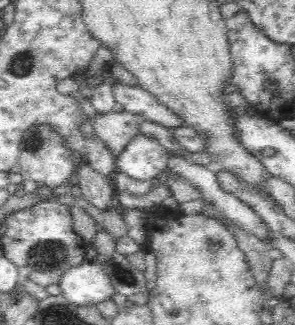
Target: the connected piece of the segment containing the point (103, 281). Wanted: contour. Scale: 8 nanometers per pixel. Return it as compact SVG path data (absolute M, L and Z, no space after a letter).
M95 260L67 269L58 285L65 300L81 307L96 306L116 294L105 270Z

